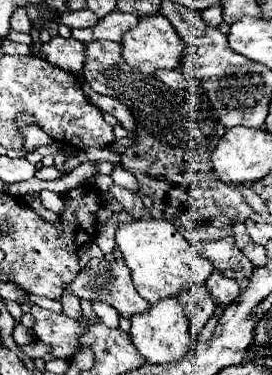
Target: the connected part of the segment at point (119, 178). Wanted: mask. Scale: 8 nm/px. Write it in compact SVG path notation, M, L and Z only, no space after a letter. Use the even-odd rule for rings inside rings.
M121 164L115 166L115 172L111 174L111 178L113 178L113 182L115 182L117 186L127 188L127 190L131 190L131 192L139 192L139 184L137 184L137 180L131 176L131 172L123 170Z

